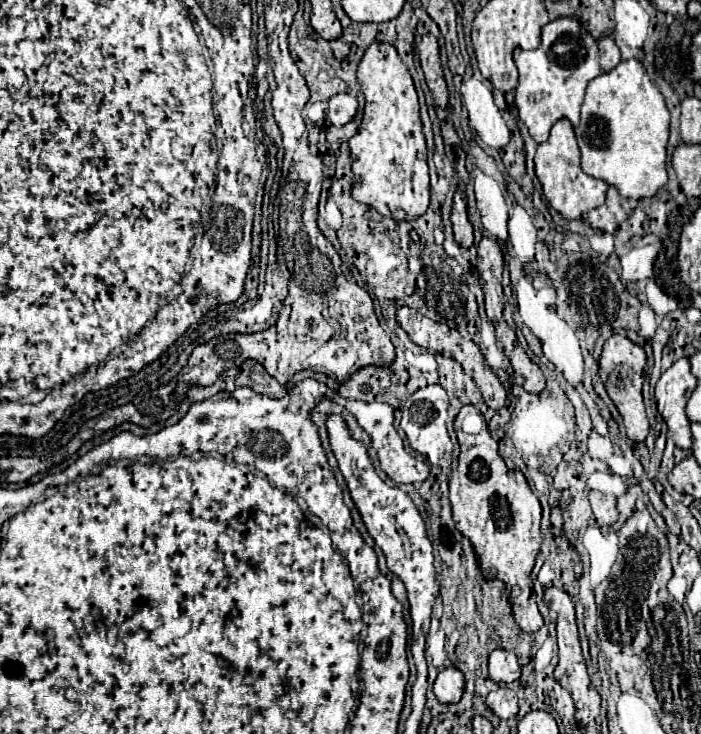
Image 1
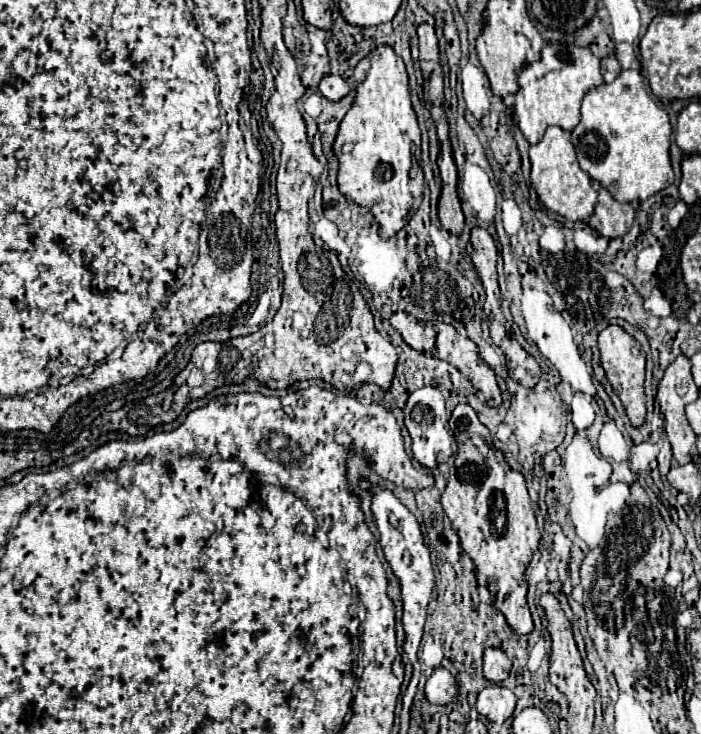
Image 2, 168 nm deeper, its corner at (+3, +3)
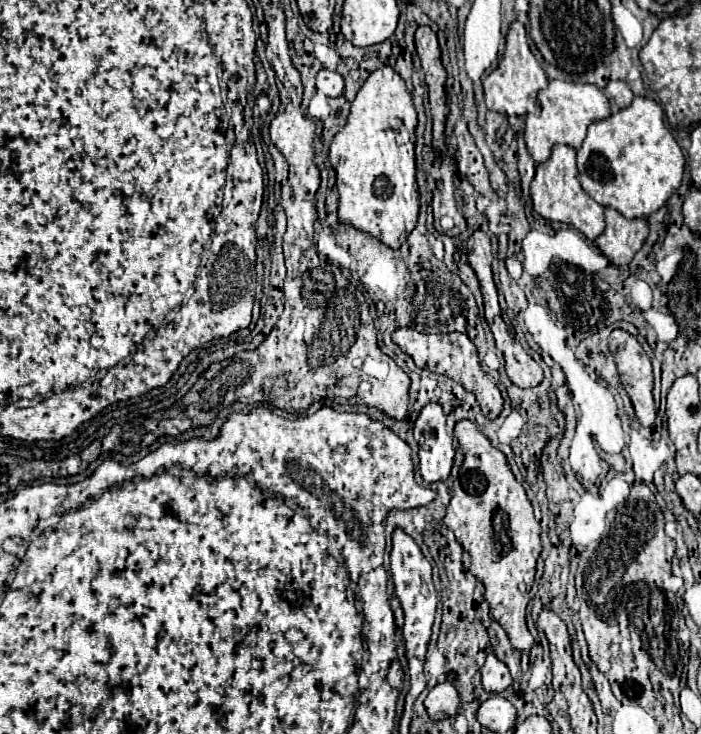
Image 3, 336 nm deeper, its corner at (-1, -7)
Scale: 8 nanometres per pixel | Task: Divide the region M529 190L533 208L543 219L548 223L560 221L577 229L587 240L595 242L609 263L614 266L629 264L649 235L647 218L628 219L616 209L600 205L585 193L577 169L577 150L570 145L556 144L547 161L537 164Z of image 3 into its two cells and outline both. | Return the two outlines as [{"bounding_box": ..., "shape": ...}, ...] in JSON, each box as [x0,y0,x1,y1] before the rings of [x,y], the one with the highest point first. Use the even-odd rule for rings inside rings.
[{"bounding_box":[530,144,605,242],"shape":[[[556,144],[550,157],[537,164],[536,174],[530,184],[534,210],[550,222],[565,223],[577,229],[590,242],[595,242],[605,229],[605,207],[594,201],[581,187],[580,173],[577,169],[577,150],[570,145]]]},{"bounding_box":[595,207,649,266],"shape":[[[612,207],[605,208],[605,229],[595,239],[602,254],[614,266],[625,266],[642,248],[649,232],[647,218],[628,219]]]}]

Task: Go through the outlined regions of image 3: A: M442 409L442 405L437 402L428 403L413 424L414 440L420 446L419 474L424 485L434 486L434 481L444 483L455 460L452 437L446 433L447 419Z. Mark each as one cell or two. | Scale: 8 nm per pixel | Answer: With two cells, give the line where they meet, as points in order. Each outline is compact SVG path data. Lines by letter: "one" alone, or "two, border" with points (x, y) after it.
A: one

